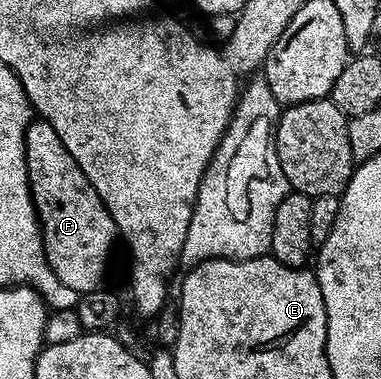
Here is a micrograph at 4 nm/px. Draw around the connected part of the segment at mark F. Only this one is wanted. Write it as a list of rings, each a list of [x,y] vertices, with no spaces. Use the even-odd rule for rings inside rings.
[[[39,117],[33,118],[24,140],[26,173],[36,216],[40,218],[44,252],[58,281],[81,293],[101,290],[105,286],[104,274],[108,271],[112,246],[118,243],[114,217],[102,205],[102,197],[98,197],[86,173],[78,169],[78,161],[70,157],[70,149],[62,145],[62,137],[54,133],[54,125]]]

